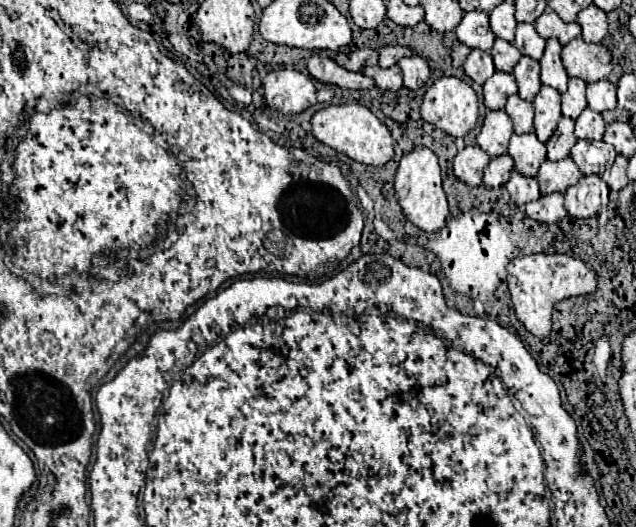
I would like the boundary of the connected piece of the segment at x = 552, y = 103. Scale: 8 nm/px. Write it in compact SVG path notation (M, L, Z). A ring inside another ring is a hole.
M543 85L533 99L533 107L535 107L535 135L541 143L547 143L557 127L557 121L561 119L559 91Z

